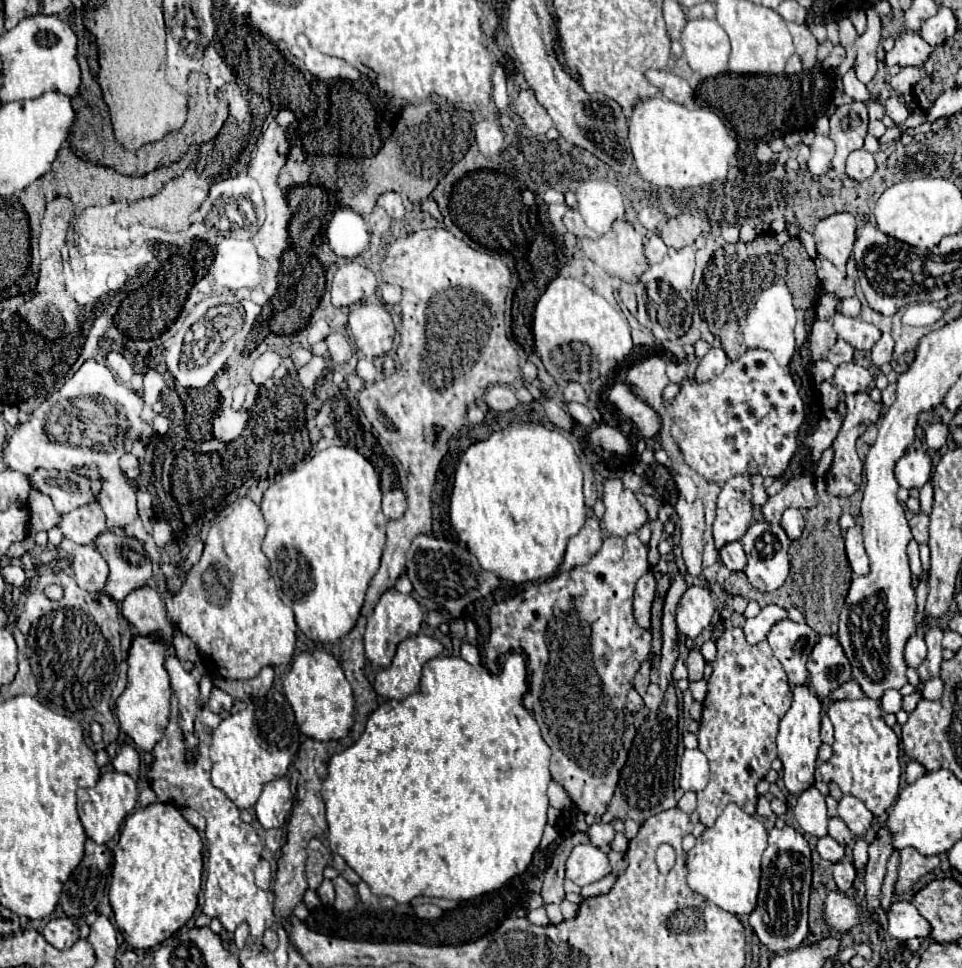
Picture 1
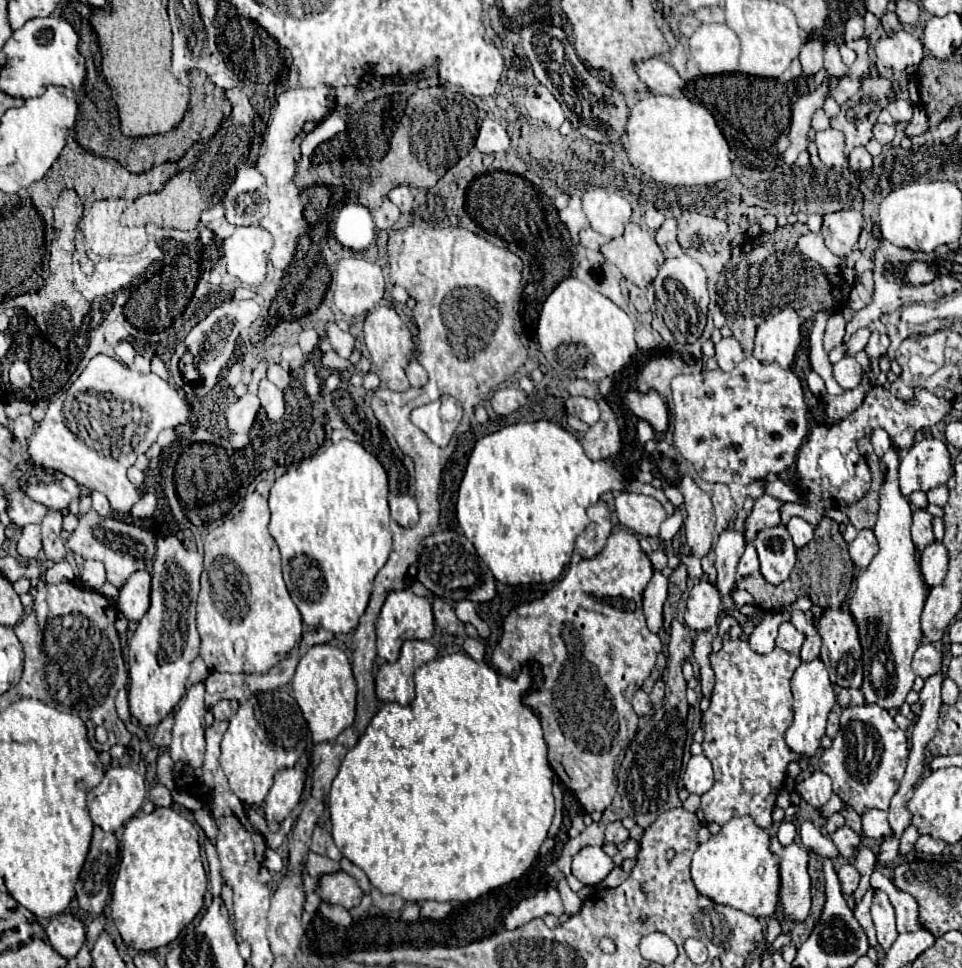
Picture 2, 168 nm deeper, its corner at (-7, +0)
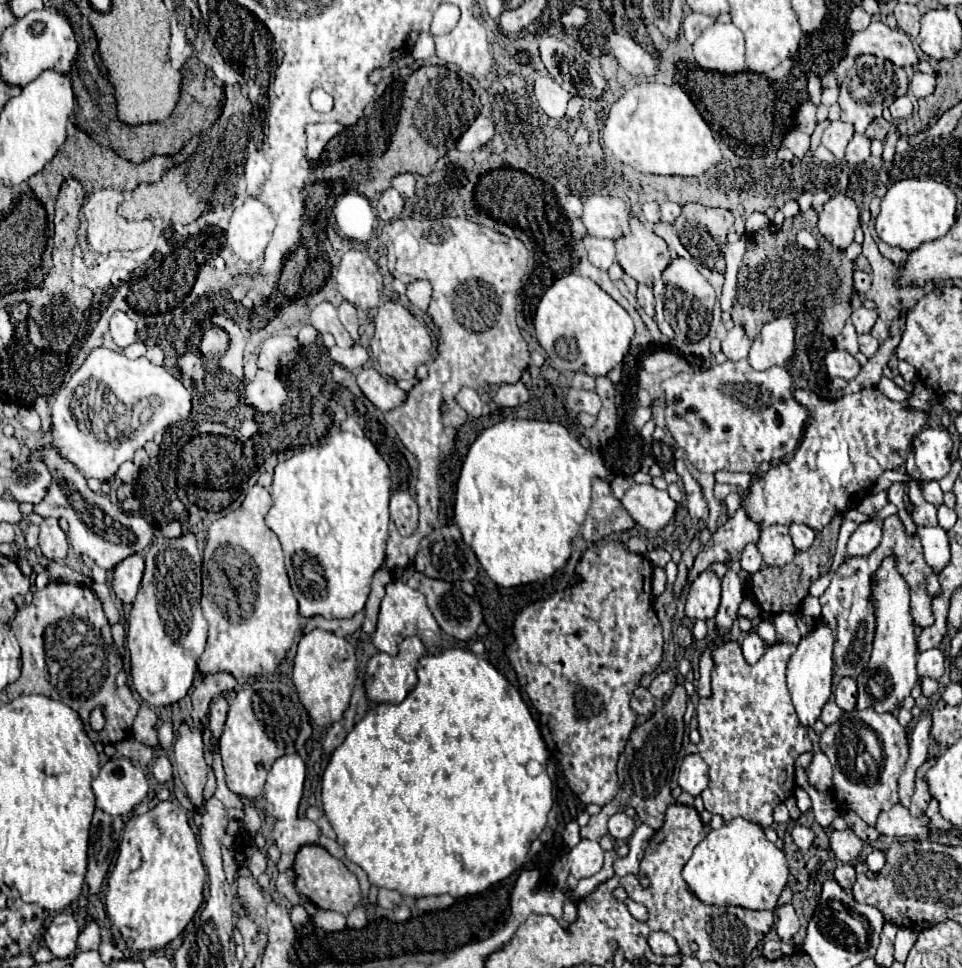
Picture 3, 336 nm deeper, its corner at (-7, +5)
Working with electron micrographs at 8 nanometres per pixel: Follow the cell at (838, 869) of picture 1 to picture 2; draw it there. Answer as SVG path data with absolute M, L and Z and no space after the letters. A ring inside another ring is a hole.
M845 863L845 865L837 871L837 875L839 875L839 883L841 883L843 895L851 895L851 893L857 889L857 885L859 885L859 873L857 873L857 869L855 869L853 865Z

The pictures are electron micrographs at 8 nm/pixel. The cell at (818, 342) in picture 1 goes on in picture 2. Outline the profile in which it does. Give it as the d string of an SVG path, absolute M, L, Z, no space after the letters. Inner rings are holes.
M833 313L827 321L827 329L825 329L825 337L823 337L825 351L831 351L833 347L841 345L843 337L845 337L845 319L841 313Z

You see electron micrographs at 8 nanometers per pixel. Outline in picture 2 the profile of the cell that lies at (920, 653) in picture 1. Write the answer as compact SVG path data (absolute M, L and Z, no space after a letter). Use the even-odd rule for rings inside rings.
M923 641L919 645L919 649L915 651L915 657L913 657L915 675L927 679L931 673L935 673L935 669L939 669L939 665L941 665L939 651L929 641Z

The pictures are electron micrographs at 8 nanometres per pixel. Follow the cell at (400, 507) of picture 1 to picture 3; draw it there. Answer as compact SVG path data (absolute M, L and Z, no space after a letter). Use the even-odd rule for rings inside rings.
M407 492L391 496L391 520L401 536L411 536L417 528L417 502Z

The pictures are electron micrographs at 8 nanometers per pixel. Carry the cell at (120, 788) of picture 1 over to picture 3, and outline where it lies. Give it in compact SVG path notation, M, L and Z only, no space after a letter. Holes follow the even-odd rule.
M111 758L93 780L97 808L111 816L127 816L147 796L145 774L129 758Z

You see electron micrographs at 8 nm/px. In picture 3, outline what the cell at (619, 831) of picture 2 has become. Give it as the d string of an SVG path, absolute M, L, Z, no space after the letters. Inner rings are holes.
M625 812L613 814L613 816L609 818L609 834L611 834L615 840L627 840L633 830L635 830L635 820L629 818Z

